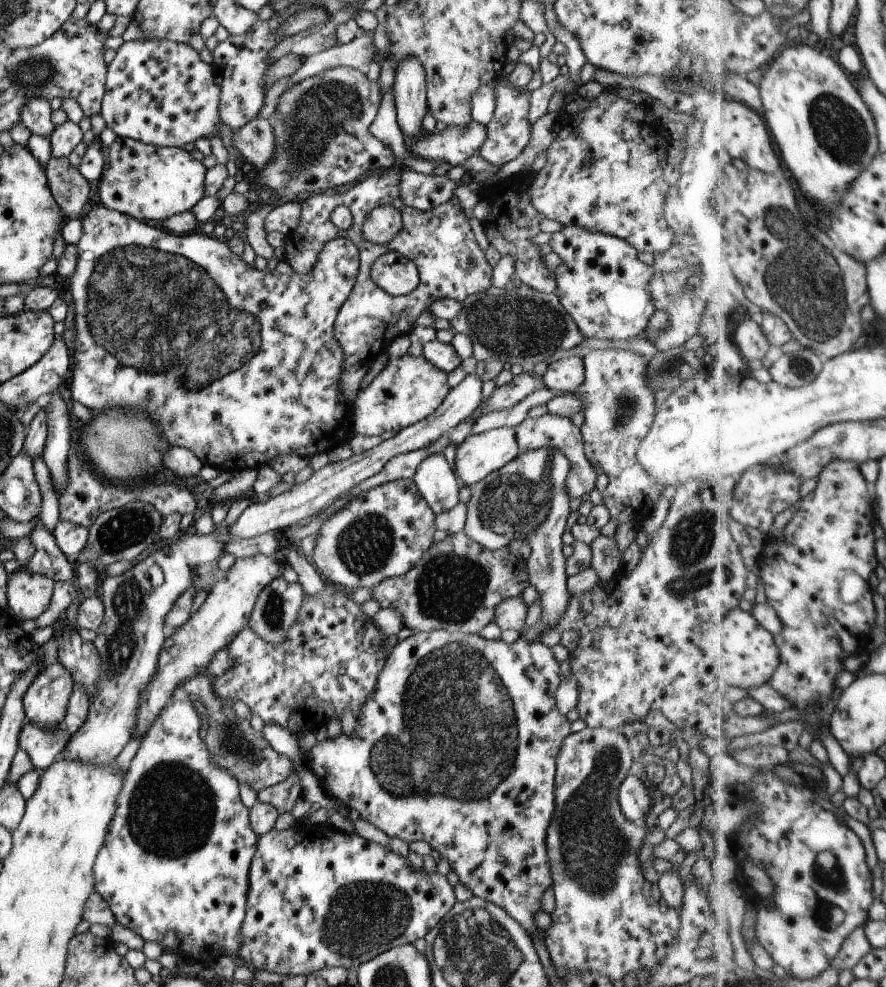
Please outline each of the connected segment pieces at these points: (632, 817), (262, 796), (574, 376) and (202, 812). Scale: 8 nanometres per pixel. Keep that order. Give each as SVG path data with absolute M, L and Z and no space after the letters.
M625 775L617 789L617 802L627 820L642 823L652 806L645 784L639 777Z
M292 771L285 780L264 788L256 794L259 804L269 804L277 810L277 814L291 812L293 803L301 797L300 781L297 772Z
M562 358L547 366L547 370L541 375L541 382L549 390L573 392L583 382L584 372L583 358Z
M191 700L189 701L171 701L167 704L159 716L155 718L155 722L149 726L149 730L145 732L143 740L139 743L134 756L130 760L129 767L123 776L121 782L121 790L115 798L115 812L107 832L105 833L103 844L97 851L95 862L93 863L93 886L92 890L97 892L109 906L115 923L129 928L131 932L135 932L141 940L155 942L162 948L173 950L178 959L195 960L195 962L205 963L211 966L212 962L218 957L227 954L227 952L237 953L239 950L239 928L243 924L245 918L245 898L247 894L247 884L249 884L249 870L251 858L255 854L255 844L257 836L251 832L248 821L248 808L243 806L239 799L237 790L237 782L235 778L231 778L227 772L223 772L221 768L217 770L217 766L213 764L211 756L207 752L205 743L199 738L199 714L195 711Z

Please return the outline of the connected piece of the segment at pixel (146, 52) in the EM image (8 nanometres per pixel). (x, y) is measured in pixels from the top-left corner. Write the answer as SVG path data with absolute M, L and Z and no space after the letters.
M134 40L124 42L117 50L113 59L106 64L106 73L104 80L104 91L98 114L103 118L107 128L111 128L116 136L120 138L131 138L146 145L155 147L180 147L184 144L192 143L199 138L209 138L211 135L219 136L216 124L221 124L219 120L219 90L218 83L214 80L214 74L211 72L211 66L199 58L199 53L195 52L191 46L186 44L177 44L168 40L145 41Z

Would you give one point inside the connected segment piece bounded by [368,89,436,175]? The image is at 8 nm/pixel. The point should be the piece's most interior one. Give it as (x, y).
(384, 128)

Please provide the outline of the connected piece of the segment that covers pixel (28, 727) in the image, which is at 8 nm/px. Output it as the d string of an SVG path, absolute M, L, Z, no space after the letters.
M24 723L17 740L18 748L27 754L33 768L42 772L65 756L68 738L62 725L55 728L39 728L35 724Z

